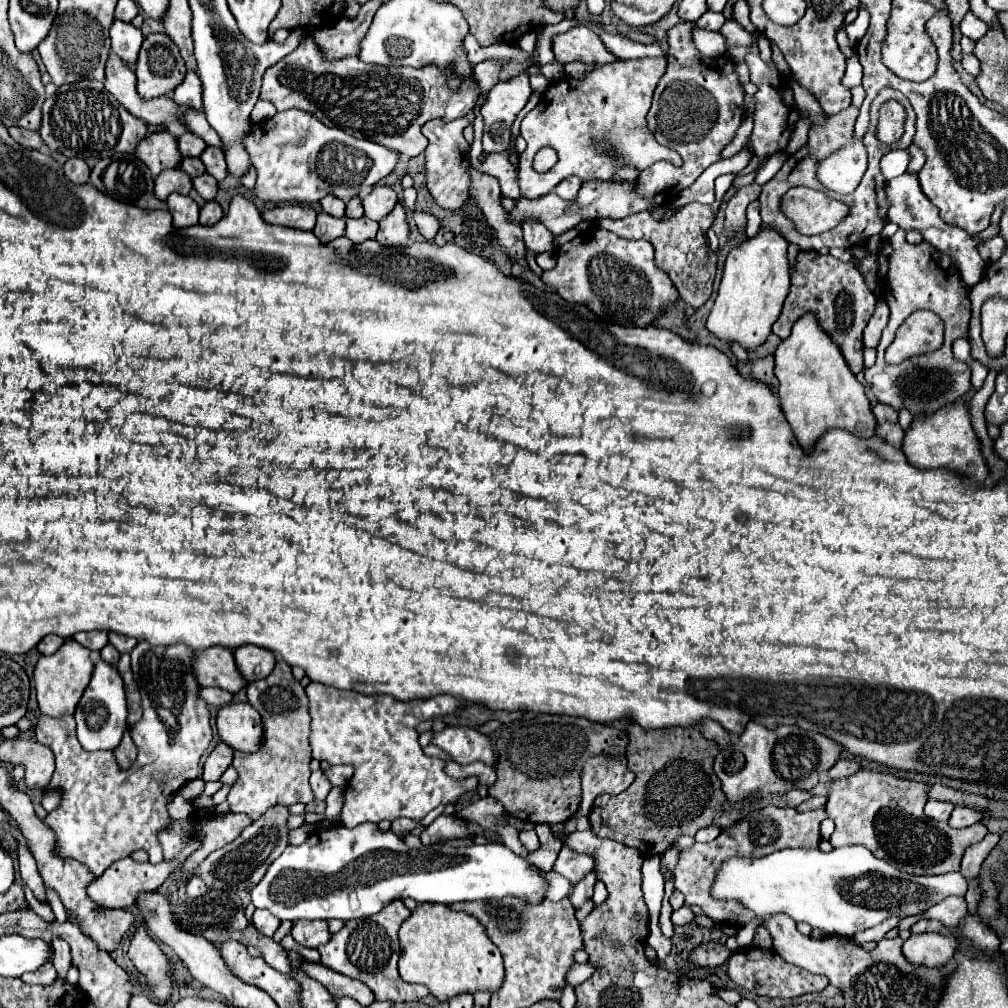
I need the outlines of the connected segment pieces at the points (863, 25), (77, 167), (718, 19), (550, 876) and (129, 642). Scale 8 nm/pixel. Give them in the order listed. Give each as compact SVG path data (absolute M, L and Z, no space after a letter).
M862 9L862 11L860 11L860 15L858 15L858 19L856 19L854 23L846 25L848 39L850 39L852 43L858 43L858 41L860 41L860 37L864 37L866 29L868 29L868 13Z
M74 157L74 159L68 159L68 161L64 163L64 173L66 173L66 179L68 179L68 181L72 181L72 183L76 183L76 185L82 185L82 183L88 183L90 167L88 167L82 159Z
M706 11L698 21L696 25L702 27L702 29L708 29L708 31L718 31L722 25L724 25L724 15L722 13L716 13L716 11Z
M542 871L542 875L548 879L548 895L546 895L546 899L558 903L558 901L562 901L564 897L570 897L570 893L572 893L572 883L568 883L568 879L564 879L562 875L558 875L558 873L554 873L554 871L548 871L548 873Z
M108 633L110 635L110 643L120 651L120 653L130 653L134 649L134 645L138 643L134 637L126 637L120 633Z

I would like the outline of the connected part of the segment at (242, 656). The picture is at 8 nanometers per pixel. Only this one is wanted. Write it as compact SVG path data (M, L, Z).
M242 645L234 651L236 663L248 681L264 679L272 673L276 665L276 657L272 651L256 647L256 645Z

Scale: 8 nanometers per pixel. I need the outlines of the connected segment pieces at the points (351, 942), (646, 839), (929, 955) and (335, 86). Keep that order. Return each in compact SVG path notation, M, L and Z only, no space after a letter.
M392 901L386 905L380 913L360 919L360 921L346 921L344 927L330 937L326 945L320 945L318 951L322 955L320 963L330 967L332 971L338 971L346 977L358 979L364 985L368 985L374 993L374 1001L420 1001L428 995L428 989L424 985L408 985L398 975L398 929L404 923L404 919L410 917L410 909L402 901Z
M628 721L626 731L630 739L626 747L628 767L636 773L636 779L618 797L596 797L590 811L590 825L598 837L608 837L628 847L636 847L640 853L664 853L680 835L694 835L700 827L710 823L726 829L752 807L798 807L802 801L810 799L808 791L792 789L782 795L762 795L736 803L728 801L718 777L712 771L718 747L704 739L698 727L650 729L646 733L646 729L642 729L636 721Z
M920 933L904 941L904 955L914 965L948 965L960 949L960 941L948 933Z
M302 37L302 43L296 51L292 51L288 57L278 61L276 65L268 67L262 77L262 91L260 99L272 101L278 111L288 109L300 109L306 113L312 113L318 117L324 125L340 127L348 135L364 137L368 141L374 141L378 145L384 145L386 149L392 149L404 157L416 157L424 151L426 141L422 135L422 125L430 119L444 119L452 121L462 115L466 115L470 109L474 109L476 99L480 95L480 85L476 83L474 75L464 77L458 89L448 87L448 69L440 69L436 65L424 65L420 69L414 67L378 67L378 65L364 65L362 61L356 61L356 55L344 57L338 61L326 61L316 47L316 43L310 37Z

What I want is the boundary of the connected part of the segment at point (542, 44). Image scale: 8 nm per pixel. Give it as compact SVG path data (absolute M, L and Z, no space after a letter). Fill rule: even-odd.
M566 19L558 25L544 25L540 37L536 41L537 53L534 58L537 66L542 66L555 61L554 53L552 51L552 37L556 34L562 33L562 31L568 31L572 27L578 27L578 25L584 25L586 21L582 19Z

